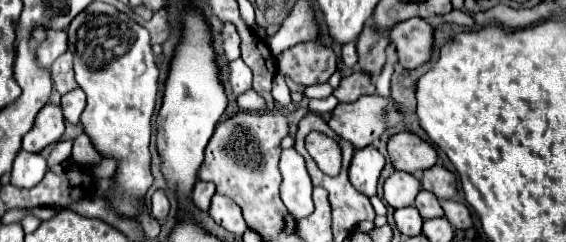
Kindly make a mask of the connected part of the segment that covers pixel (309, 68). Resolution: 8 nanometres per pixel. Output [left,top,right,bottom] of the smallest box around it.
[276,42,336,84]

